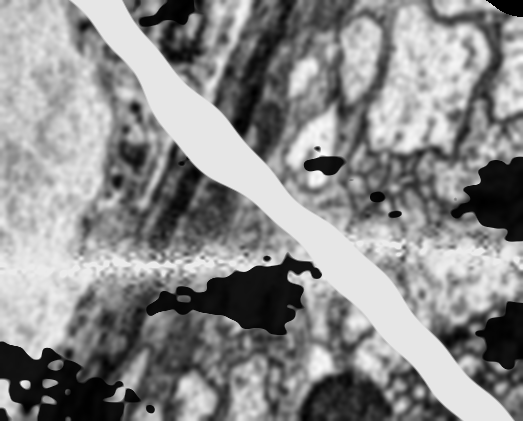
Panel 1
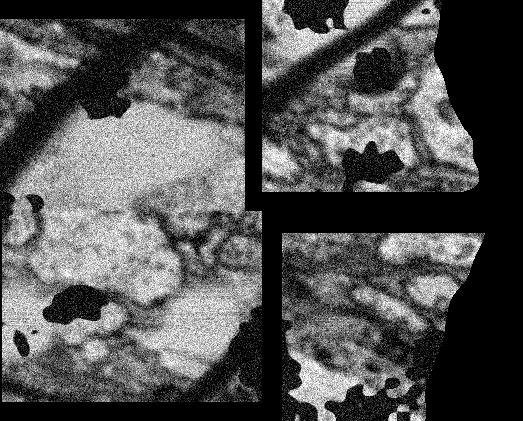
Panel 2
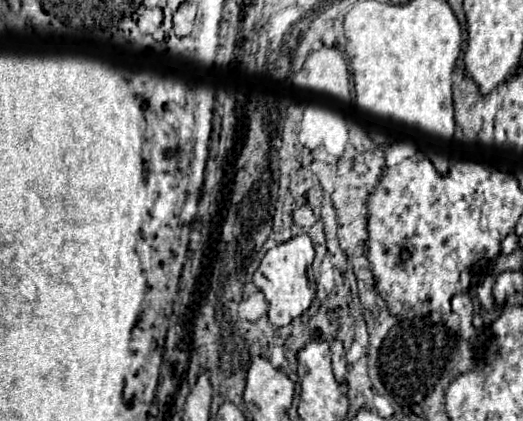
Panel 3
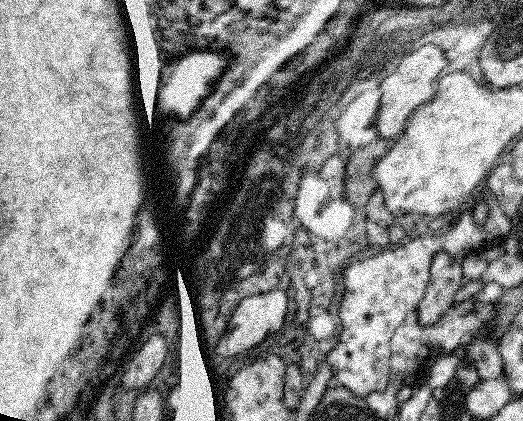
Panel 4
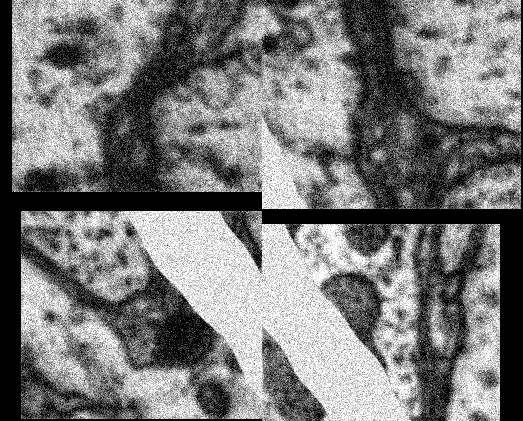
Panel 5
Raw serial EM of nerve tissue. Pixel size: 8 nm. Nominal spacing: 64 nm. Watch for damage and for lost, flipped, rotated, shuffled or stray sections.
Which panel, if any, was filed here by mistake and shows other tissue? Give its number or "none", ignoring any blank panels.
5

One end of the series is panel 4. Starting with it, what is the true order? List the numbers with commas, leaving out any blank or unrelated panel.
4, 2, 1, 3

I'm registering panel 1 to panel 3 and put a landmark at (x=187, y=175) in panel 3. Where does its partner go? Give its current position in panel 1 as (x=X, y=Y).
(x=146, y=179)

